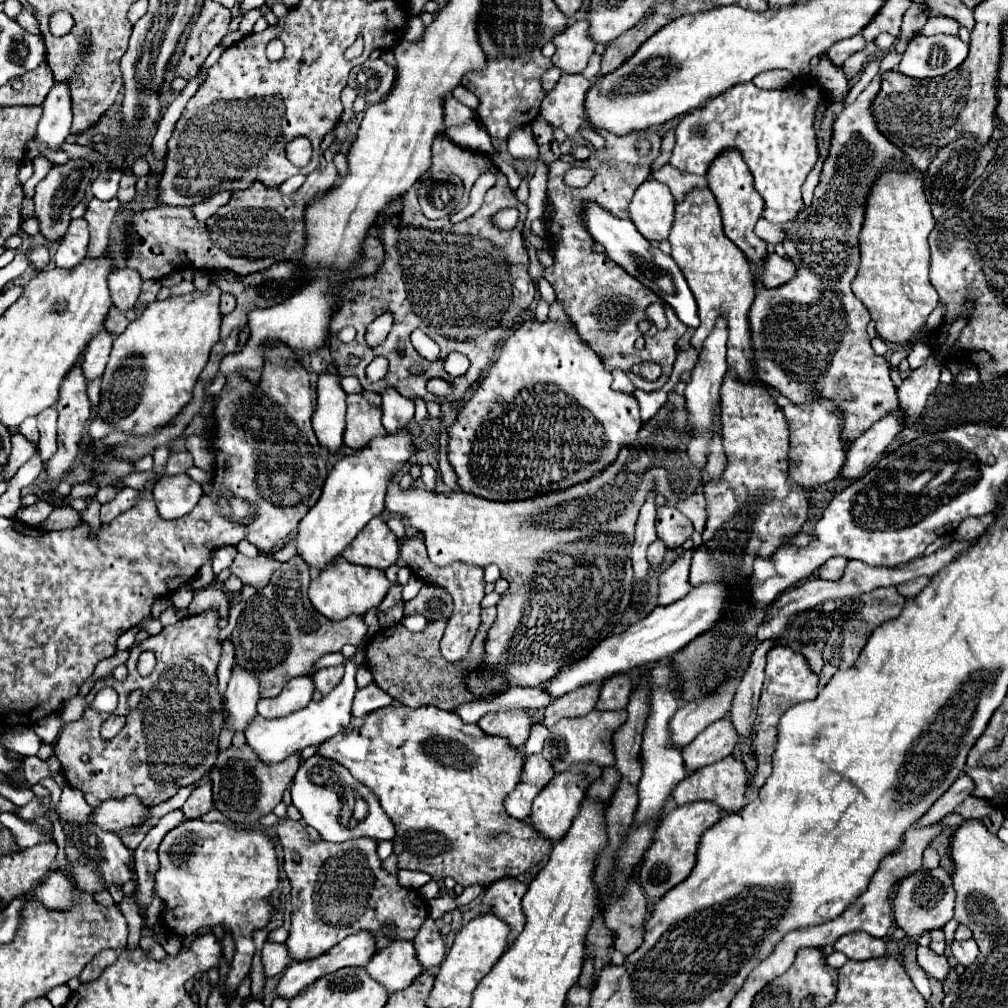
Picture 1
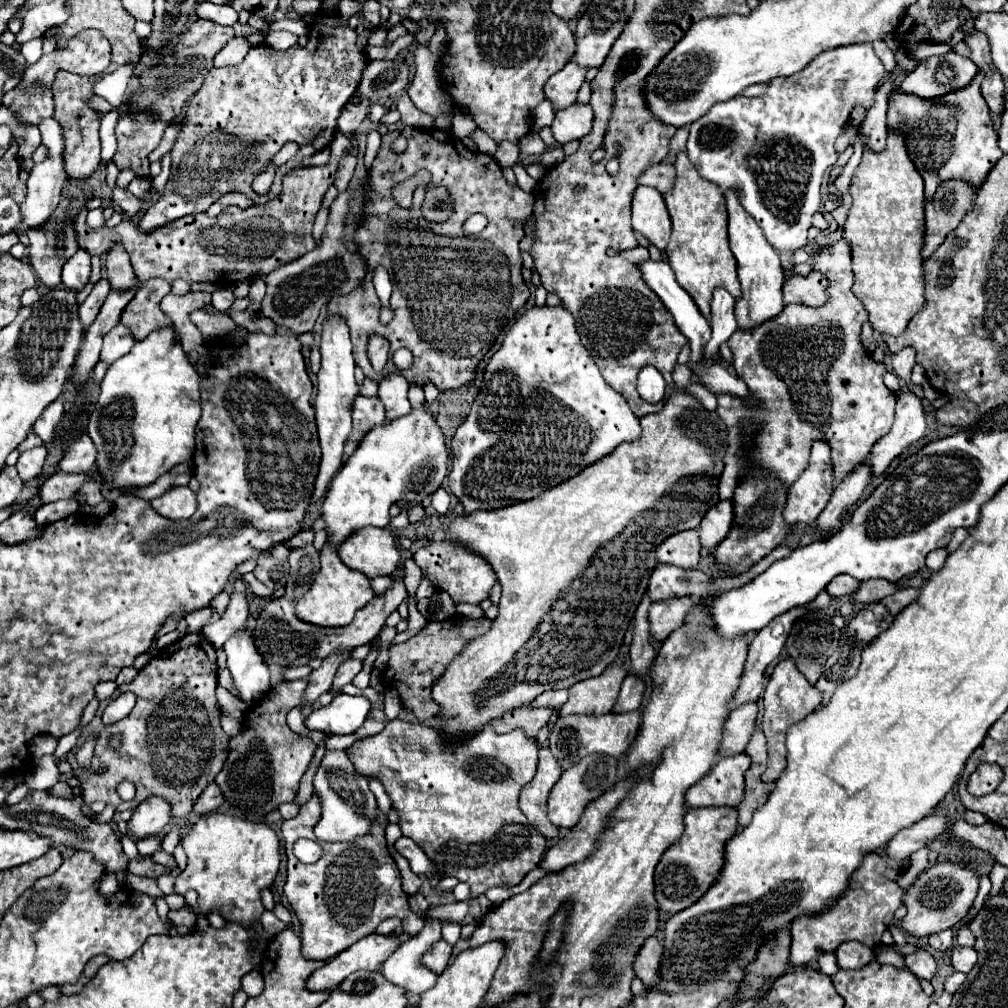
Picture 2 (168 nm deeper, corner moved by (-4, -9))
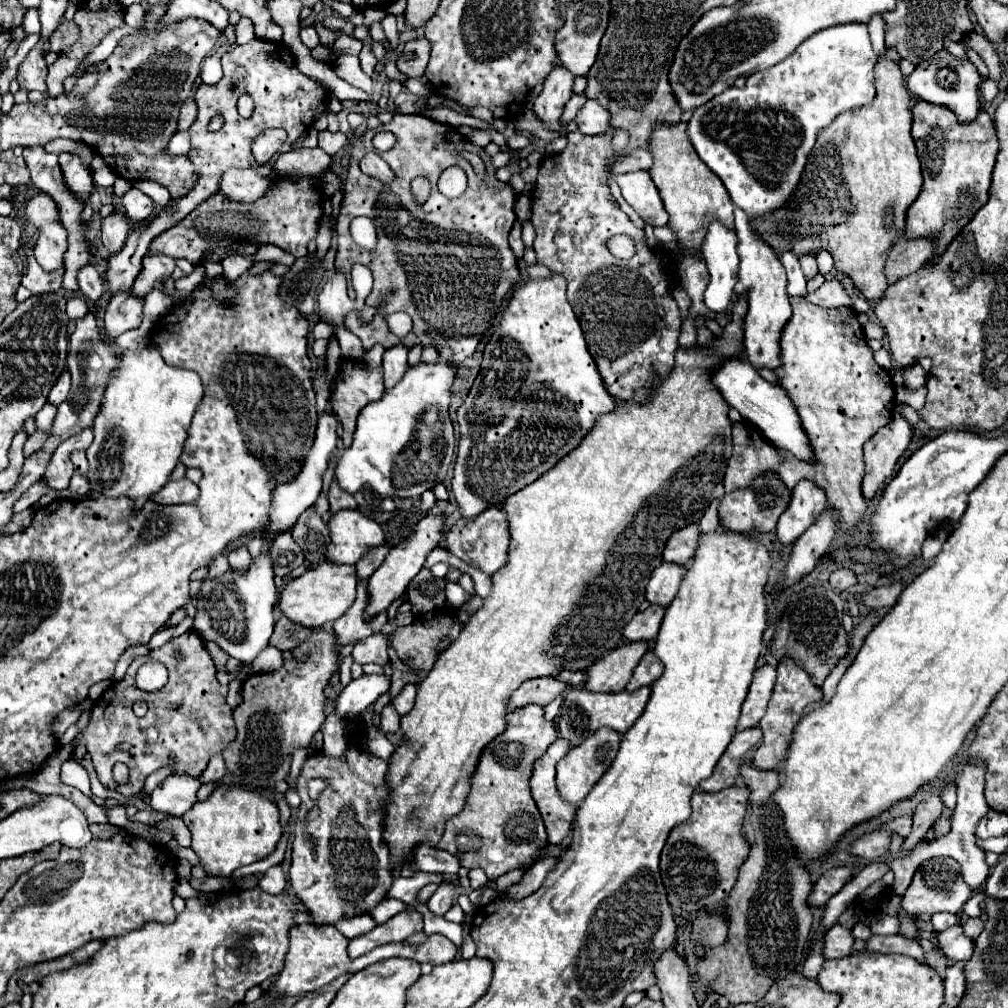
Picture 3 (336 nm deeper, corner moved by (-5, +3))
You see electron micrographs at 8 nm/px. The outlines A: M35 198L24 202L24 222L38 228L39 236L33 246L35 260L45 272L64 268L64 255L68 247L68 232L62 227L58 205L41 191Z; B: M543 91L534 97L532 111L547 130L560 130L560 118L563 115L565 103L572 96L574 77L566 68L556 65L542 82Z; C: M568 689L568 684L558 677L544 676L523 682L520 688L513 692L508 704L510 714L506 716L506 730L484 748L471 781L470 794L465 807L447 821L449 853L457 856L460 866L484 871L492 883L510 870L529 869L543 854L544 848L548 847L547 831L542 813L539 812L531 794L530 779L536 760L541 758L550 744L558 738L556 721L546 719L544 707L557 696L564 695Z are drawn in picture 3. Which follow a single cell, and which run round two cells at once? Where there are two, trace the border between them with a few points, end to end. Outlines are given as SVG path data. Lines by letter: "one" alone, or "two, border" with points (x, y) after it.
A: one
B: one
C: two, border (543, 707), (537, 703), (529, 703), (510, 711)

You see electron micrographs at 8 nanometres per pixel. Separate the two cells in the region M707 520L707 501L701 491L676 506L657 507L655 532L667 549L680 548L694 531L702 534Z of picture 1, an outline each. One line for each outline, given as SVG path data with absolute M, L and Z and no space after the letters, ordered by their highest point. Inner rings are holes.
M703 492L690 495L683 501L678 502L675 507L688 517L688 520L694 526L694 530L702 534L708 520L707 501Z
M675 506L657 507L655 532L667 549L682 547L694 531L692 522Z

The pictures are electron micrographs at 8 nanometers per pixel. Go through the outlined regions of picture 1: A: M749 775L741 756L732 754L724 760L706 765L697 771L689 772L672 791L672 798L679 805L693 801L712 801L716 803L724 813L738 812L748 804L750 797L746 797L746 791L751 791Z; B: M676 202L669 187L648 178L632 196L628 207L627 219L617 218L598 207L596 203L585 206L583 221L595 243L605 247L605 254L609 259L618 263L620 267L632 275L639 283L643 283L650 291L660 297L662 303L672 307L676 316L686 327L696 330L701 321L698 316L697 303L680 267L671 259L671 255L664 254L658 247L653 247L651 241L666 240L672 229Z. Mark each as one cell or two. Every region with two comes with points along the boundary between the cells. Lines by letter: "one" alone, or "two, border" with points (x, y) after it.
A: one
B: two, border (629, 217), (629, 220), (650, 241)

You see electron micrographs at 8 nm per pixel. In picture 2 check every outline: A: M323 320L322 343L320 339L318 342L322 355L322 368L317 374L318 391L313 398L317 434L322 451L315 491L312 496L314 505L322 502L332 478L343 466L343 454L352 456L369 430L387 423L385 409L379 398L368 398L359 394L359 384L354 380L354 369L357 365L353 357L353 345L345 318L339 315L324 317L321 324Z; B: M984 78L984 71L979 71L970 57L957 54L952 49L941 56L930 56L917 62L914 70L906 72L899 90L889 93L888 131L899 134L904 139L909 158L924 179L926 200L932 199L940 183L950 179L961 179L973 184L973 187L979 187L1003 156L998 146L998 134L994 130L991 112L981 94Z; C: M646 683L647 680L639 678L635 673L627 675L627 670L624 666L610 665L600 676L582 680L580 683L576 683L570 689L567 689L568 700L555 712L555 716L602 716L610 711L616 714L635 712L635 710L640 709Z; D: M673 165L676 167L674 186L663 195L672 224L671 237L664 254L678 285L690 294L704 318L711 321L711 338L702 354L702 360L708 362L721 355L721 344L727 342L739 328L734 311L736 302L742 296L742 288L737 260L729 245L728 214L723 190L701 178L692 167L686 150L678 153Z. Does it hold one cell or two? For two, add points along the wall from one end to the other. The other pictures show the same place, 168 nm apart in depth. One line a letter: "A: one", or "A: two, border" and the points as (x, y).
A: two, border (358, 393), (353, 400), (351, 408), (351, 427), (349, 435), (343, 444), (344, 452)
B: two, border (978, 70), (965, 86), (945, 92), (935, 98), (924, 98), (911, 92), (898, 90)
C: two, border (627, 675), (620, 684), (611, 711)
D: two, border (737, 300), (723, 287), (719, 287), (712, 294), (710, 301), (711, 320)

